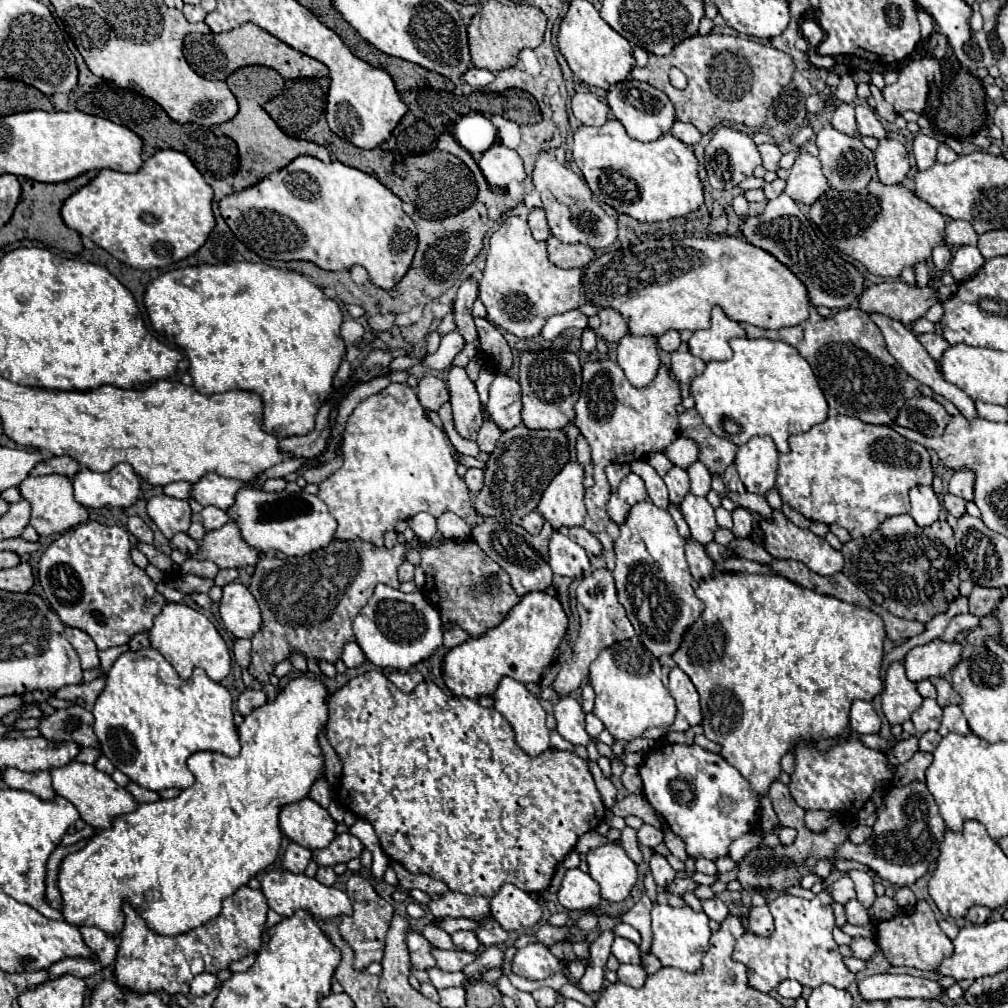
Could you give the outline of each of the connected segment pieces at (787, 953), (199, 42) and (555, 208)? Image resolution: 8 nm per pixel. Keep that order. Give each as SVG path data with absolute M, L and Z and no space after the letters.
M831 869L831 875L825 879L827 889L823 889L811 901L793 895L779 895L769 903L769 909L775 919L775 931L769 937L759 937L751 931L745 931L733 951L733 961L739 961L745 967L749 967L749 987L761 993L771 993L773 989L777 989L781 981L797 979L801 985L809 985L813 989L823 983L829 983L837 989L847 989L855 981L855 973L851 973L843 963L839 945L833 939L835 917L833 917L833 897L829 889L843 875L849 875L853 879L859 903L863 907L871 907L875 899L873 879L865 871Z
M245 23L233 31L225 31L225 33L189 33L185 37L185 59L191 65L191 69L195 73L199 73L205 79L227 79L233 71L237 71L239 67L245 65L265 65L271 67L275 71L279 71L285 79L299 79L299 77L327 77L329 69L319 63L317 59L295 51L293 47L289 47L287 43L279 41L277 37L273 37L271 33L267 33L265 29L257 27L255 23Z
M541 153L535 169L533 169L533 185L541 191L543 209L547 213L547 221L551 227L553 237L557 237L563 243L587 243L595 249L609 247L617 239L617 223L611 219L601 205L593 199L593 193L585 179L577 173L573 173L569 167L559 163L551 153Z

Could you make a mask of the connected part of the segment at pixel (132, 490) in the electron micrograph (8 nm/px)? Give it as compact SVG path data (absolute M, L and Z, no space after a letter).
M119 463L107 473L97 473L81 469L73 477L75 499L89 507L131 507L141 493L141 477L129 467L129 463Z

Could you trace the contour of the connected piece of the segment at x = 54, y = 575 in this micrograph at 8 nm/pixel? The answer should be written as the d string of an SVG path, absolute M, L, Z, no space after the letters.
M87 521L53 541L39 561L39 581L51 609L57 611L65 625L85 631L95 641L97 649L125 645L135 633L151 629L153 619L161 613L161 607L165 605L163 595L155 591L155 583L147 577L147 573L131 561L129 551L131 543L125 529Z

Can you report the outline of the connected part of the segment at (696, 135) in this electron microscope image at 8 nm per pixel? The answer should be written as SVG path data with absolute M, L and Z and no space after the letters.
M675 121L671 127L671 135L681 139L687 145L695 145L701 139L701 133L691 125L691 123L683 123L683 121Z

